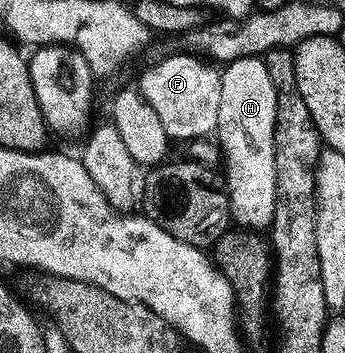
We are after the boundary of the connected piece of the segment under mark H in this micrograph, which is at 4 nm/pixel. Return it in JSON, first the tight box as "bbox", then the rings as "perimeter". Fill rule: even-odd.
{"bbox":[217,57,279,233],"perimeter":[[[249,57],[226,65],[222,73],[221,118],[217,133],[222,155],[227,160],[225,183],[231,195],[231,218],[240,229],[262,233],[275,223],[275,207],[279,201],[277,186],[277,154],[275,153],[275,131],[277,130],[277,90],[273,78],[269,78],[267,61]]]}

